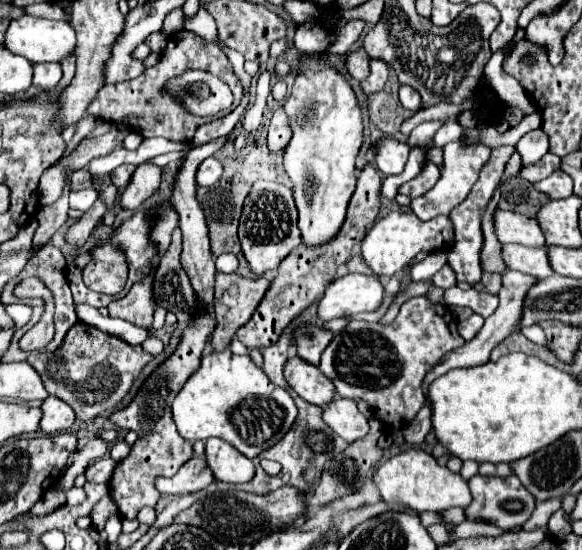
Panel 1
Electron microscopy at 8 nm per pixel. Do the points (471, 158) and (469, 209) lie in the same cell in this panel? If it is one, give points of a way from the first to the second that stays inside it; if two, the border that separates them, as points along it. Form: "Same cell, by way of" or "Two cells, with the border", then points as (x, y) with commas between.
Two cells, with the border (449, 215), (458, 204), (461, 204), (466, 199), (470, 190), (474, 187), (482, 166), (490, 159), (491, 149)

